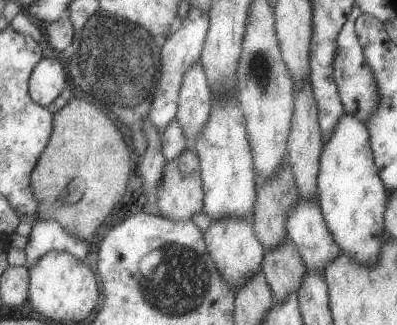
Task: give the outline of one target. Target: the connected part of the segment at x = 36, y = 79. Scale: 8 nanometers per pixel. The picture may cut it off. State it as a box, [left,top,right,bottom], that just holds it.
[28,58,66,108]

